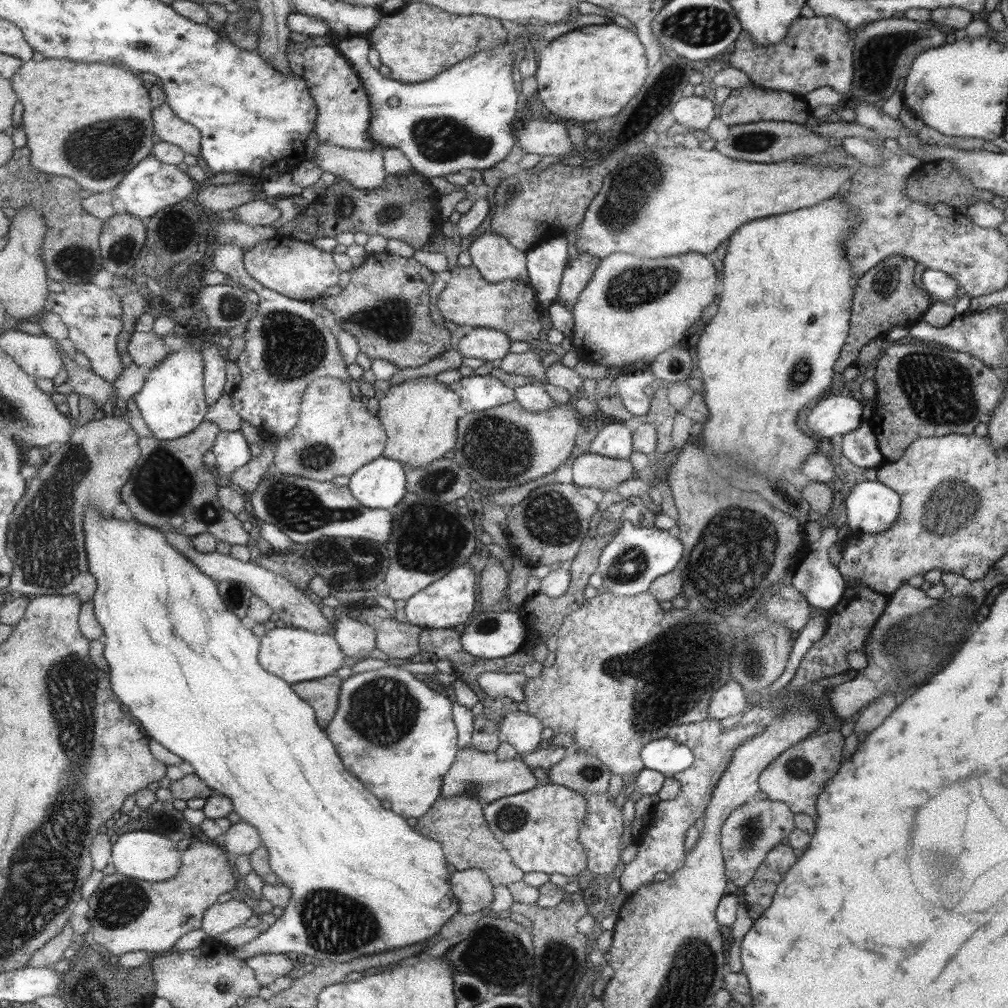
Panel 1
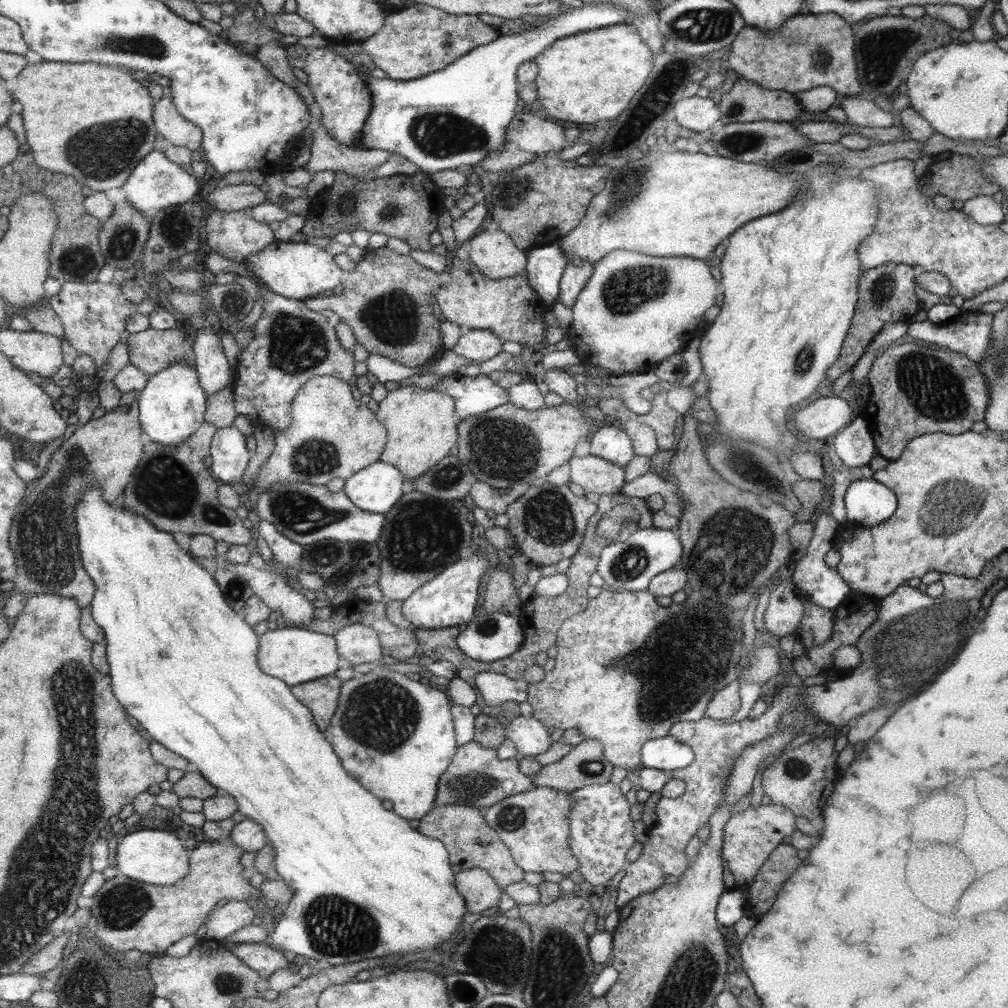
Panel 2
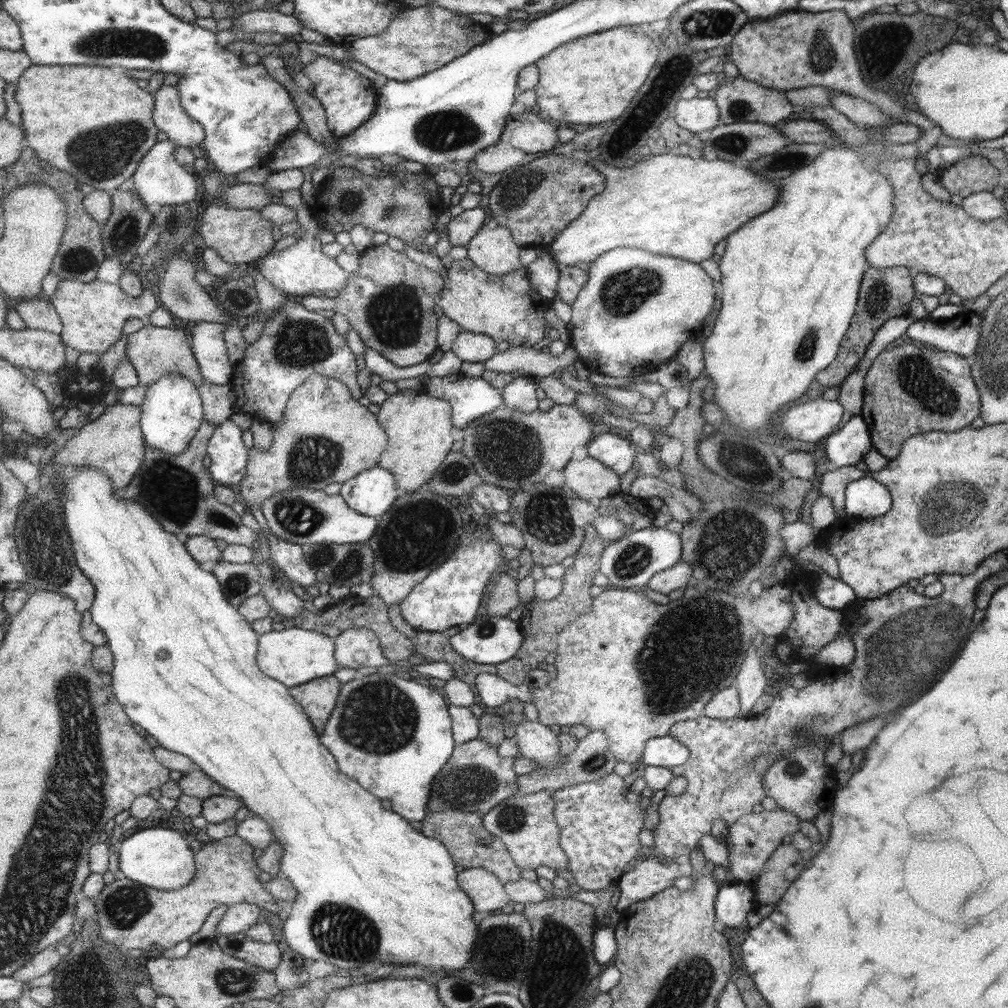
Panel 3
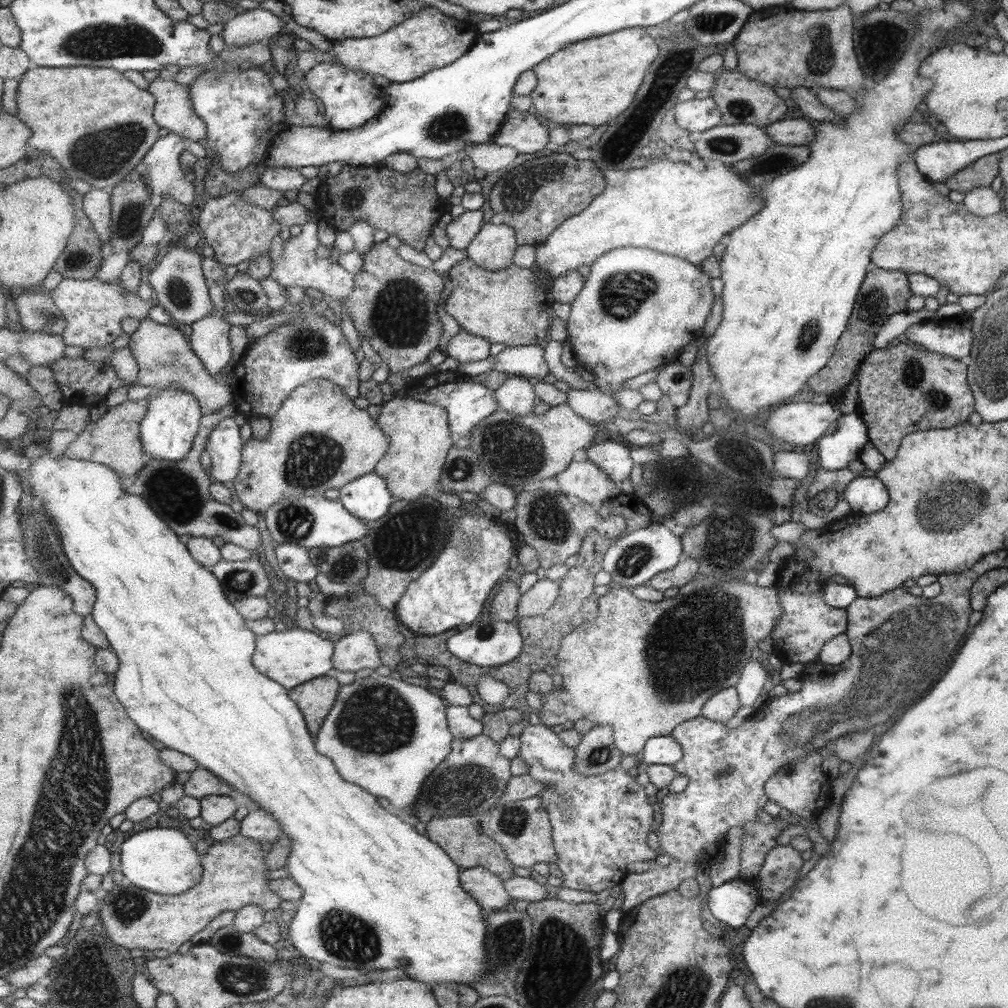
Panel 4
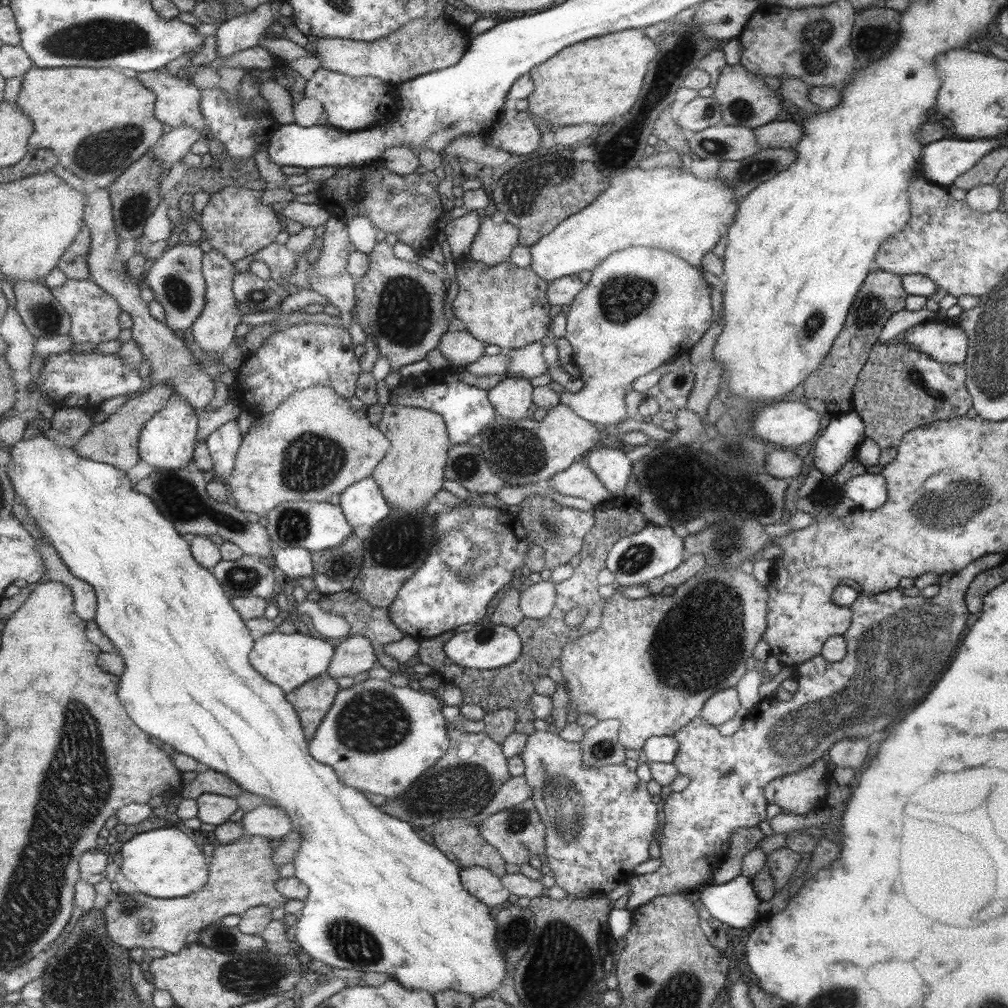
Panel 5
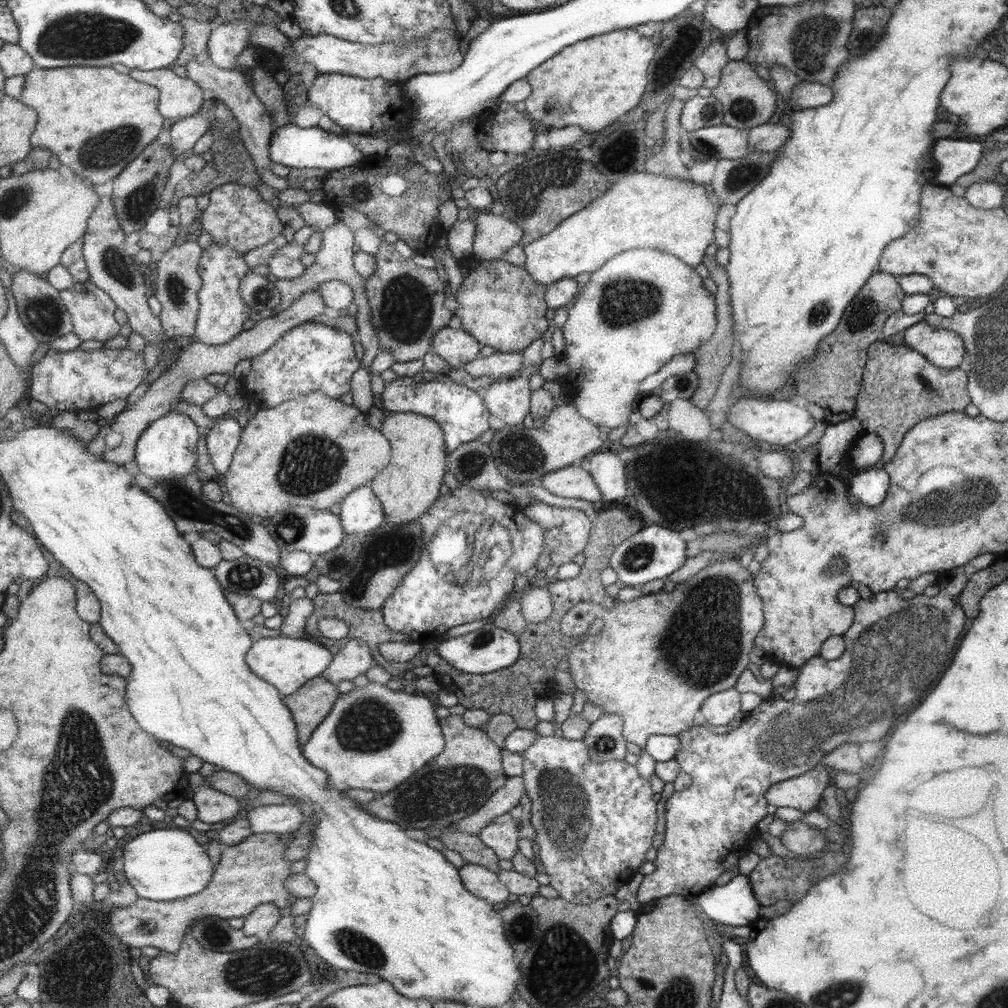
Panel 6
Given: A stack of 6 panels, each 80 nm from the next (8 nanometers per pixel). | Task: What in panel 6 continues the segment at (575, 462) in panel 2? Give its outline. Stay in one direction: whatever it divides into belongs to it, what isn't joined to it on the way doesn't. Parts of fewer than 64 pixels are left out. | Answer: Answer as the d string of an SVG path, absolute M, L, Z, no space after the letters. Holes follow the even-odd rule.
M579 464L566 466L564 469L554 470L544 474L536 482L553 496L561 498L577 498L585 502L600 500L600 494L588 472L585 472Z

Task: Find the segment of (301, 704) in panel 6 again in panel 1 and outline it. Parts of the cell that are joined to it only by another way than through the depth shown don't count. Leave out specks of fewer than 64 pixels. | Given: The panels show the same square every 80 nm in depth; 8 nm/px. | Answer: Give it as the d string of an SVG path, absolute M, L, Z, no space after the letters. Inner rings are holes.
M335 674L317 680L297 682L292 687L316 710L316 719L326 729L336 717L343 683L344 680Z

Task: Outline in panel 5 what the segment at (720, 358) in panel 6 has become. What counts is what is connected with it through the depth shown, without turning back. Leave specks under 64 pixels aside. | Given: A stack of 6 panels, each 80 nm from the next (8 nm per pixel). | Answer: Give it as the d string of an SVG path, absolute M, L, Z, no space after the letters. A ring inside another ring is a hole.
M723 317L708 329L708 333L693 346L688 354L688 367L694 376L694 387L687 395L684 407L698 414L705 421L709 410L709 400L717 393L716 388L723 380L722 368L717 364L712 353L715 339L721 335L721 331L723 331Z

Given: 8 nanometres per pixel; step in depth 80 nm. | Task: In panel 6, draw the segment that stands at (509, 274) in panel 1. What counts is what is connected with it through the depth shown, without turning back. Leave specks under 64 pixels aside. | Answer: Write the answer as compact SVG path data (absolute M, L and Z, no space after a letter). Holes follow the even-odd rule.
M475 211L472 256L481 260L502 258L502 254L518 244L523 237L521 226L502 215Z

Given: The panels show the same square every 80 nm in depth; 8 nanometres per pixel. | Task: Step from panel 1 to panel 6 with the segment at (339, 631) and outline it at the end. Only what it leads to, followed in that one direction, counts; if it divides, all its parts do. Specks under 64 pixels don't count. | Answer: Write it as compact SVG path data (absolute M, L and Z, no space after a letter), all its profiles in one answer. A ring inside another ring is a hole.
M353 639L335 655L332 665L322 674L334 685L343 680L355 680L375 664L369 645L365 640Z

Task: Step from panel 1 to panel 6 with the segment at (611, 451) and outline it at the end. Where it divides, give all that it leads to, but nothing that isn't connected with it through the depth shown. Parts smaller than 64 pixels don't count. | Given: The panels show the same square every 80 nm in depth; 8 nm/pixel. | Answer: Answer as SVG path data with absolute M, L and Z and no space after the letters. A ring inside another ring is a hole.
M609 452L590 455L588 461L590 464L588 473L599 491L601 502L611 506L623 503L624 500L621 498L625 496L627 490L623 462Z

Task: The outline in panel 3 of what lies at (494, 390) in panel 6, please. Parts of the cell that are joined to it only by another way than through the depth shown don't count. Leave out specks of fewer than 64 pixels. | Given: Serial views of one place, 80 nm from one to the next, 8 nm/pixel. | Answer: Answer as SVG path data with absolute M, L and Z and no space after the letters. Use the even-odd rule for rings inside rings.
M516 376L509 385L500 390L503 405L509 410L530 413L537 408L538 395L535 379L527 376Z

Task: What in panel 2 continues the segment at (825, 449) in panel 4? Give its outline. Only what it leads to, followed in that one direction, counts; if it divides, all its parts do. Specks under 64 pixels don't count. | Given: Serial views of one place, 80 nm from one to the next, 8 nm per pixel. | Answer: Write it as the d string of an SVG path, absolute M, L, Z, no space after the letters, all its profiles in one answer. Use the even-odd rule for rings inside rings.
M854 417L851 424L833 436L835 455L849 468L867 465L877 450L872 435L873 431L864 417Z

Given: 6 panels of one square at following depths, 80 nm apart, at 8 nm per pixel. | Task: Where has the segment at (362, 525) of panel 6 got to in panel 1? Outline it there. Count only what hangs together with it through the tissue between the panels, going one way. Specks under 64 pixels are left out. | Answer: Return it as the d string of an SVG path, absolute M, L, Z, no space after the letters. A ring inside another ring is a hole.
M385 456L360 468L350 477L349 488L363 506L393 510L407 496L403 464Z

